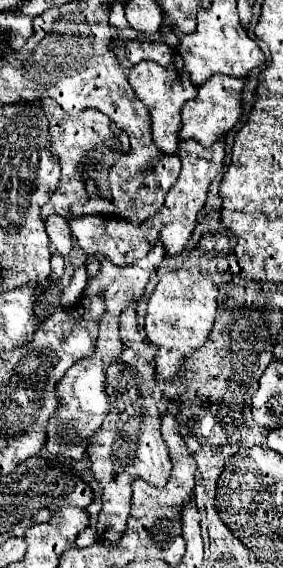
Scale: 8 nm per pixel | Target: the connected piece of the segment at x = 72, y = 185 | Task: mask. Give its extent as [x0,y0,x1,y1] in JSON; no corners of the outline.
[40,98,114,220]

